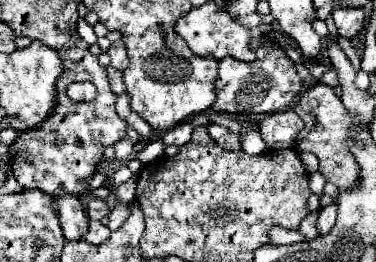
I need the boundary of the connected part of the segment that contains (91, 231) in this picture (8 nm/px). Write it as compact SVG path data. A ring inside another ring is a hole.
M95 220L89 222L89 228L87 228L87 232L83 234L83 240L89 242L89 244L95 244L95 246L103 244L107 238L109 238L109 228L103 226L101 222L95 222Z

